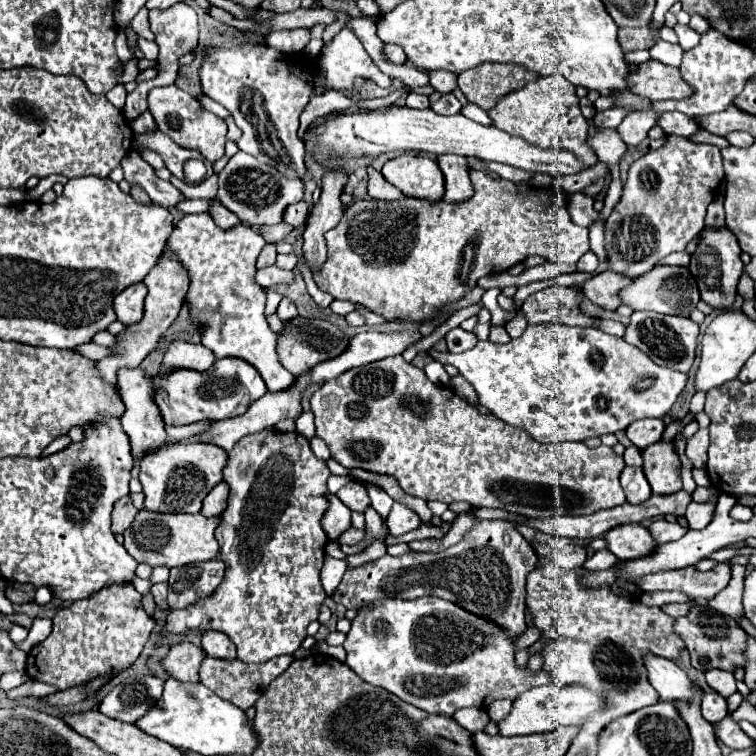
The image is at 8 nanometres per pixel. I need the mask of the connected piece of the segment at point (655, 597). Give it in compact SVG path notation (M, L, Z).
M656 591L643 593L640 597L641 603L658 605L658 607L662 607L664 603L670 603L670 601L690 601L690 597L686 593L682 593L682 591Z

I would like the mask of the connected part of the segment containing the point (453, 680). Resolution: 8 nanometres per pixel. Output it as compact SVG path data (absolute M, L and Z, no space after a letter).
M420 597L414 601L384 599L370 603L370 607L360 607L342 647L346 649L344 663L360 679L394 693L418 709L440 715L454 715L454 711L464 707L486 709L496 699L516 699L522 691L550 681L542 673L530 675L526 669L514 665L514 639L506 637L500 627L438 597Z

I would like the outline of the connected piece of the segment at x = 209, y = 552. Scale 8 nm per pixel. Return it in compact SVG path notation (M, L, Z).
M138 511L132 525L124 531L124 549L138 561L150 567L180 567L194 561L206 561L218 557L218 541L214 531L218 527L218 517L206 519L204 515L186 513L154 513Z

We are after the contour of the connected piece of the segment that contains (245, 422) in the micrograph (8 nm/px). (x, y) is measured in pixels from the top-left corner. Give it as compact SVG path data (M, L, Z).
M282 391L282 395L270 395L266 393L264 397L260 397L258 401L252 403L252 407L240 415L240 417L232 417L232 419L224 419L224 421L218 421L218 423L212 423L204 433L200 435L194 435L194 437L188 437L184 441L200 441L200 443L214 443L218 447L222 447L224 451L230 451L242 437L250 435L250 433L258 433L266 427L274 427L274 423L286 419L286 415L294 415L298 417L302 413L302 407L300 407L300 399L302 399L302 393L300 391Z

